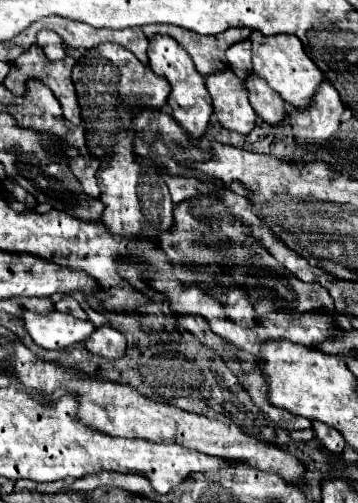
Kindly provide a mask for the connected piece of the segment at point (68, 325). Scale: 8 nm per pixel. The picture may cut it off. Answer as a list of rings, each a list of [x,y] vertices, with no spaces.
[[[52,311],[48,315],[36,315],[36,313],[22,313],[26,331],[34,339],[36,345],[44,349],[66,349],[80,341],[86,341],[90,333],[94,333],[94,325],[90,321],[76,319],[70,313],[58,313]]]

